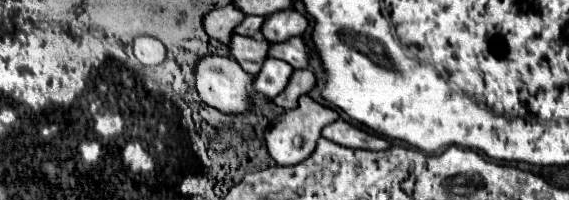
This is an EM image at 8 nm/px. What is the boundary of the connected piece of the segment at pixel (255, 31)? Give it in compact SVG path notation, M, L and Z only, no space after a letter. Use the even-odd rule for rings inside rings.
M245 16L245 20L237 26L237 34L243 34L243 36L251 36L251 38L257 38L261 36L261 28L263 28L263 22L265 18L263 16Z

